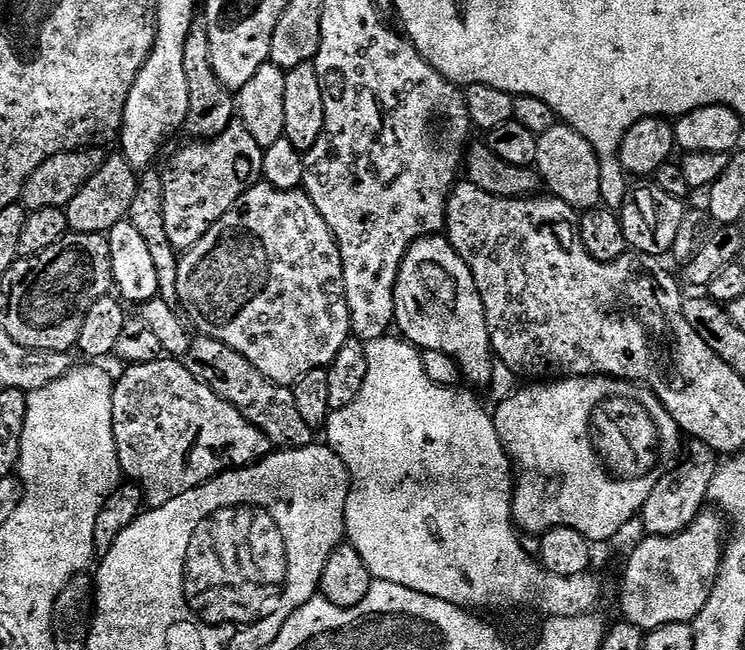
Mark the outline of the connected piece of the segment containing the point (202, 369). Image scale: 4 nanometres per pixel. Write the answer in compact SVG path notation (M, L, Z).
M197 335L182 363L186 370L190 370L190 374L194 374L194 378L210 385L255 428L265 432L273 445L302 448L305 444L313 443L314 430L309 424L302 422L302 414L298 414L295 391L291 387L267 380L252 363L242 358L230 346L206 335Z

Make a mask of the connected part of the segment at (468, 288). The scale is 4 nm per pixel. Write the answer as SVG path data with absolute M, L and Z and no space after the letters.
M443 235L426 236L414 242L405 254L396 279L396 319L395 327L400 327L403 339L416 345L424 352L441 352L455 360L462 369L462 376L480 384L492 372L494 360L492 343L488 337L488 327L484 317L482 298L476 289L474 278L466 262L457 254Z

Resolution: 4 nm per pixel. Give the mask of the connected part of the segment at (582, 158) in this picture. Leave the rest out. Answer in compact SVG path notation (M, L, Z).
M558 122L539 136L534 168L540 173L543 187L574 210L587 210L600 204L600 157L592 144L567 124Z

